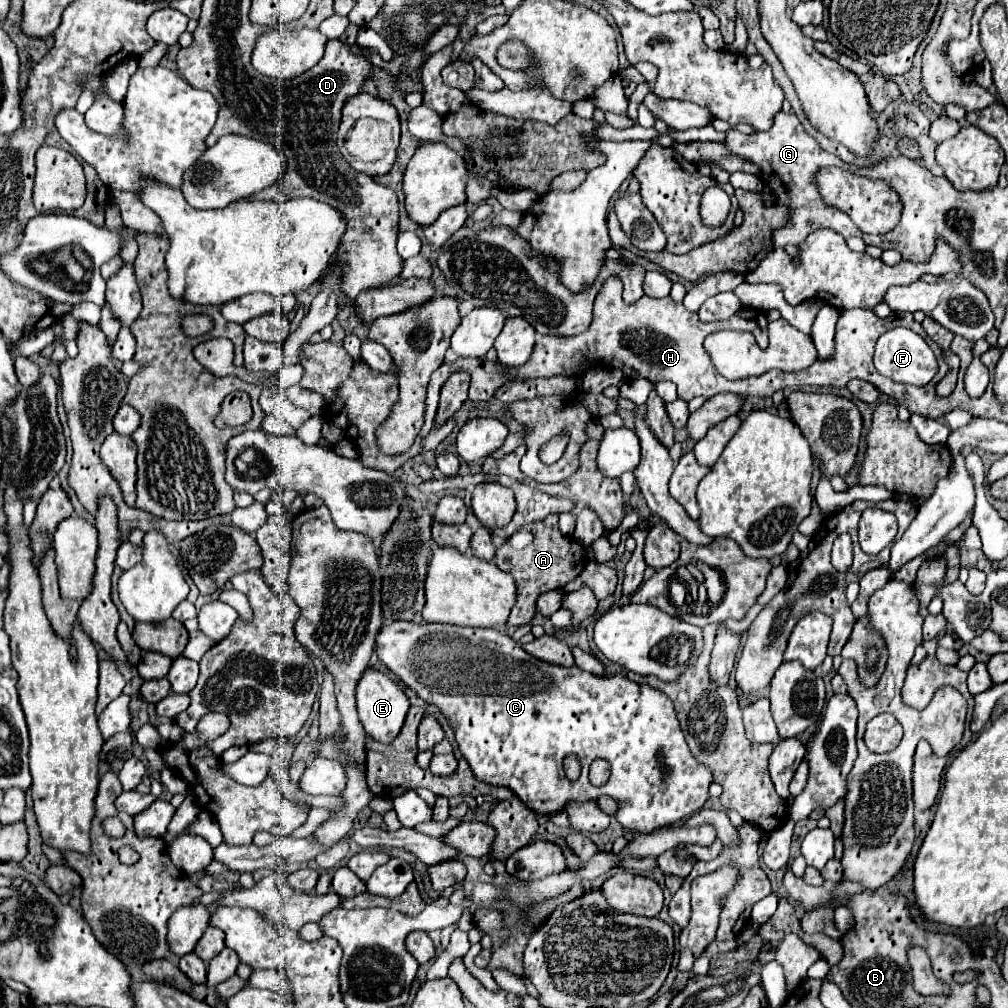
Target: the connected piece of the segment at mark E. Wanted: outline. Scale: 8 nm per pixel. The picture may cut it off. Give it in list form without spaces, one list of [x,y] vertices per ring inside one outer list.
[[[366,668],[366,672],[362,674],[362,680],[358,682],[358,688],[356,688],[356,704],[358,704],[360,722],[366,730],[366,734],[372,736],[374,740],[384,742],[384,744],[392,742],[398,736],[398,732],[404,724],[406,712],[410,708],[410,702],[404,694],[404,688],[374,668]]]

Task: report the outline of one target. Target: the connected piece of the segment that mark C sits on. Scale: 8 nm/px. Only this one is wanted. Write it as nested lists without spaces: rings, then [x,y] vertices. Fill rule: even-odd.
[[[398,620],[398,622],[392,622],[390,626],[382,626],[378,638],[376,638],[376,652],[380,656],[380,660],[406,684],[410,686],[412,690],[418,692],[418,696],[422,700],[426,700],[428,704],[434,704],[438,706],[444,716],[448,718],[454,734],[456,734],[456,742],[458,742],[458,748],[462,752],[462,756],[468,760],[474,776],[482,782],[488,782],[488,784],[494,784],[494,786],[508,786],[532,812],[536,814],[542,814],[542,816],[548,816],[548,814],[556,814],[556,812],[562,812],[564,806],[570,802],[570,800],[598,800],[598,796],[602,794],[608,794],[612,796],[616,802],[618,802],[618,810],[616,810],[616,820],[628,828],[628,830],[636,830],[640,834],[650,834],[654,830],[660,830],[664,826],[672,826],[676,822],[682,822],[686,820],[688,816],[696,814],[704,804],[706,800],[710,798],[708,796],[708,788],[710,784],[714,782],[712,778],[712,772],[704,766],[704,764],[698,764],[698,760],[694,760],[694,756],[690,754],[688,750],[688,744],[682,736],[682,730],[678,726],[678,720],[676,720],[676,712],[674,712],[674,704],[670,704],[670,698],[648,686],[648,684],[638,684],[638,682],[632,682],[628,680],[624,674],[606,674],[606,676],[594,676],[590,672],[584,672],[580,668],[562,668],[558,664],[548,664],[544,660],[538,660],[534,656],[530,656],[526,650],[522,650],[520,644],[516,644],[508,634],[500,634],[498,630],[490,630],[490,628],[462,628],[462,626],[450,626],[450,624],[412,624],[412,622],[406,622],[406,620]],[[566,754],[576,754],[582,762],[582,776],[578,782],[570,782],[564,774],[564,756]],[[658,754],[664,754],[664,766],[668,768],[668,772],[664,774],[664,768],[662,764],[658,762]],[[596,758],[604,758],[610,762],[610,778],[604,786],[600,788],[594,788],[588,780],[588,770],[590,770],[590,764],[592,760]]]

